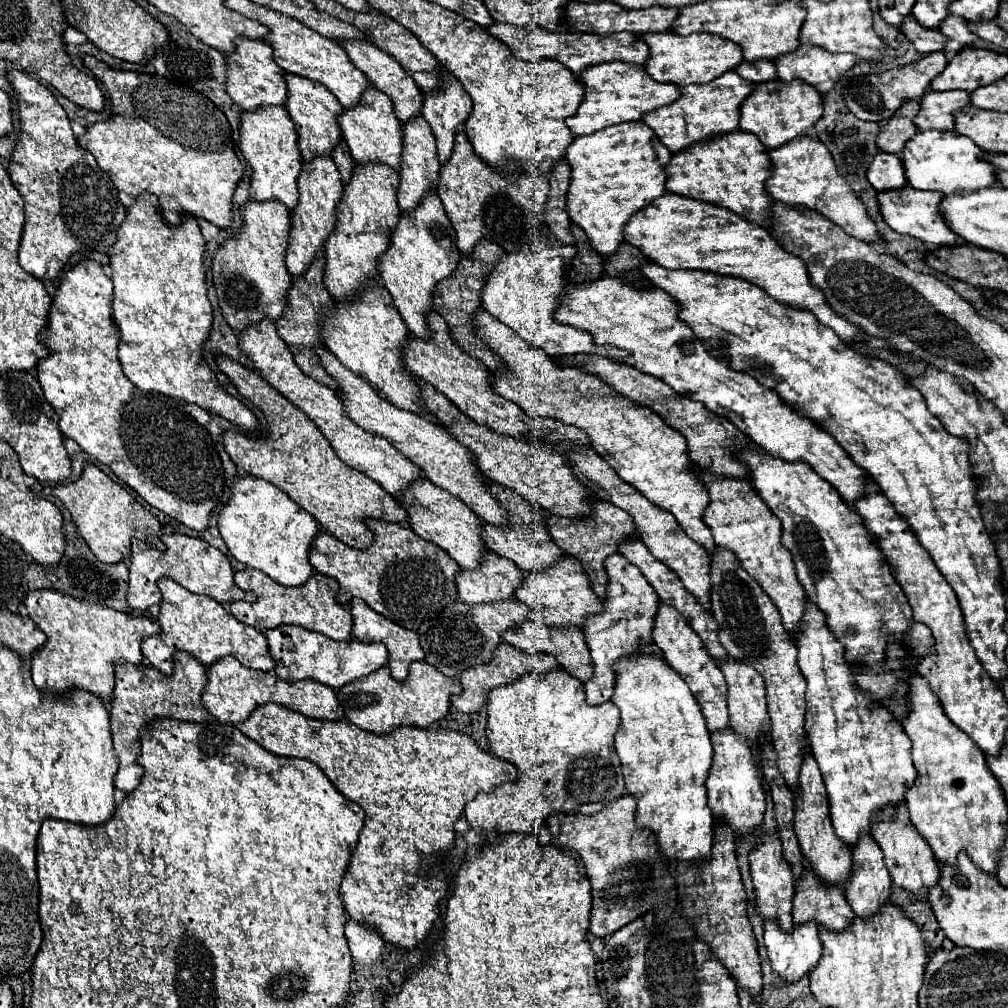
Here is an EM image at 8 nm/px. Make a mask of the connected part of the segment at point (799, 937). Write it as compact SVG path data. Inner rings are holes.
M766 918L766 922L764 922L764 944L766 944L768 958L770 958L774 972L780 974L788 982L796 982L804 974L808 974L810 968L822 956L822 944L818 938L818 924L814 920L810 920L806 924L796 924L792 928L792 932L784 932L772 918Z

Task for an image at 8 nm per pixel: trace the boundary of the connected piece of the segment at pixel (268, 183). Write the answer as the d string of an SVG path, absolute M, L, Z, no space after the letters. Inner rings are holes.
M260 106L256 110L244 110L240 114L240 150L252 168L250 198L258 202L280 200L288 206L288 210L292 210L298 200L296 180L300 174L302 156L298 150L298 136L286 108Z

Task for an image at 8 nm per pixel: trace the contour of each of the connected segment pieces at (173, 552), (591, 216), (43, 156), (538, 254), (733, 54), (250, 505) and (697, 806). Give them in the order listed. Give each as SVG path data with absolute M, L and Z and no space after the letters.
M164 534L160 538L166 544L166 552L160 552L152 546L148 546L142 540L132 540L132 550L130 550L130 580L128 580L128 606L132 610L140 610L144 612L148 606L152 604L160 604L162 596L160 590L156 586L156 582L162 576L168 576L172 580L176 580L178 584L182 584L184 588L190 588L190 592L194 594L204 594L214 598L220 604L230 604L234 600L248 600L254 602L254 594L240 590L232 576L232 566L230 560L214 546L210 546L208 542L200 540L200 538L192 538L186 534Z
M642 120L624 122L574 138L566 150L566 160L572 168L566 206L570 220L586 232L594 250L602 256L616 252L624 242L622 228L626 218L662 196L666 184L664 166L670 158L672 152L664 148L654 130Z
M8 70L6 80L14 86L20 114L20 134L8 164L10 180L24 198L26 214L18 260L28 274L52 280L74 252L88 248L88 240L90 248L98 252L104 252L106 246L112 248L126 208L110 176L88 150L78 146L70 118L52 92L22 70Z
M554 240L528 244L518 252L502 254L502 258L494 266L494 272L490 272L482 288L482 308L496 320L506 324L510 330L514 330L526 344L542 348L548 356L578 356L578 352L586 352L618 362L622 356L626 356L622 350L614 346L596 346L588 332L560 324L552 316L560 306L560 294L568 284L568 280L564 278L564 264L574 258L574 252L574 246Z
M646 32L640 34L640 40L644 40L650 50L644 64L646 72L658 82L668 82L676 86L708 84L724 72L734 70L736 64L742 62L742 50L738 48L738 44L730 44L720 36L710 36L704 32L690 36L678 36L674 32Z
M238 474L238 478L232 482L230 498L218 514L218 530L220 530L220 536L224 538L230 554L238 562L242 562L244 566L262 570L278 584L300 586L312 576L308 552L310 552L310 544L312 544L316 532L320 532L318 522L306 510L302 510L296 502L292 502L290 496L286 496L282 490L278 490L274 484L270 484L262 478L256 478L250 474Z
M634 652L620 656L614 664L616 688L612 702L620 708L620 726L616 730L616 752L622 762L626 790L636 798L636 824L650 828L658 836L660 850L668 860L702 860L712 848L714 816L706 804L706 772L712 760L712 742L700 706L684 678L668 666L662 656Z

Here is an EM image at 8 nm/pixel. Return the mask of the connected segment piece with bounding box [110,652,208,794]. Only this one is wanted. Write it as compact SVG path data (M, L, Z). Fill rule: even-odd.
M174 652L174 672L162 674L154 666L136 666L124 660L114 664L114 700L110 700L110 716L112 716L112 736L114 750L120 758L118 774L114 776L114 786L122 792L132 792L140 784L140 776L144 772L142 766L136 764L140 752L140 728L154 718L176 718L186 722L204 722L206 708L202 706L202 690L206 686L206 668L192 658L188 652Z

